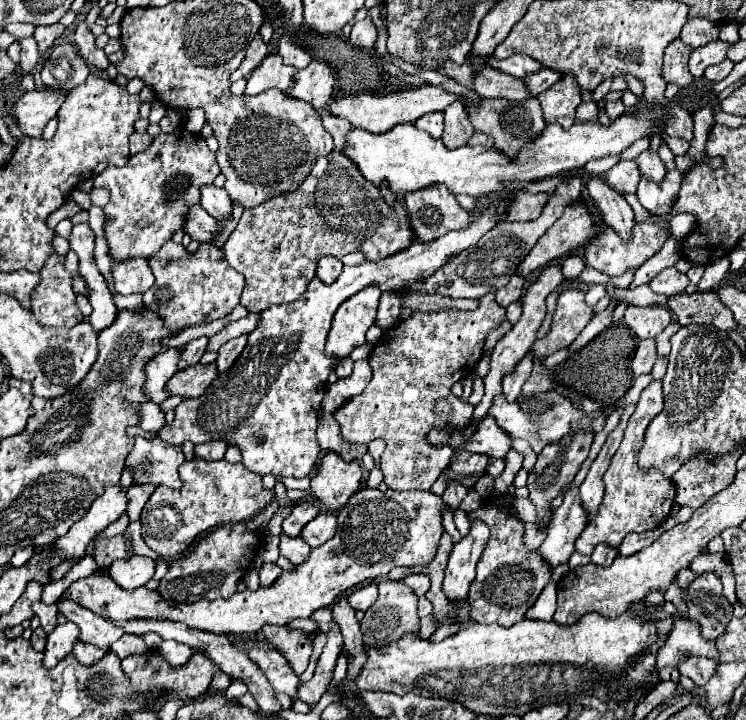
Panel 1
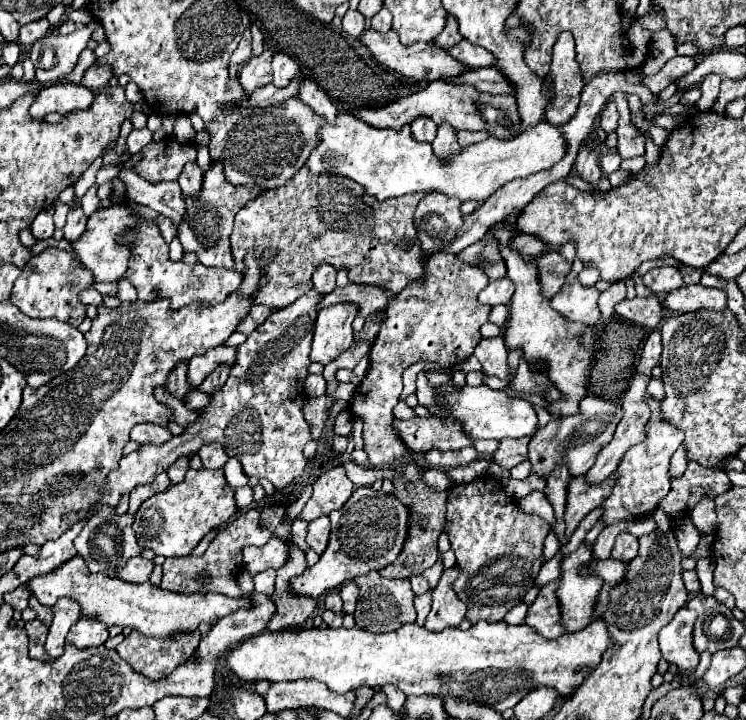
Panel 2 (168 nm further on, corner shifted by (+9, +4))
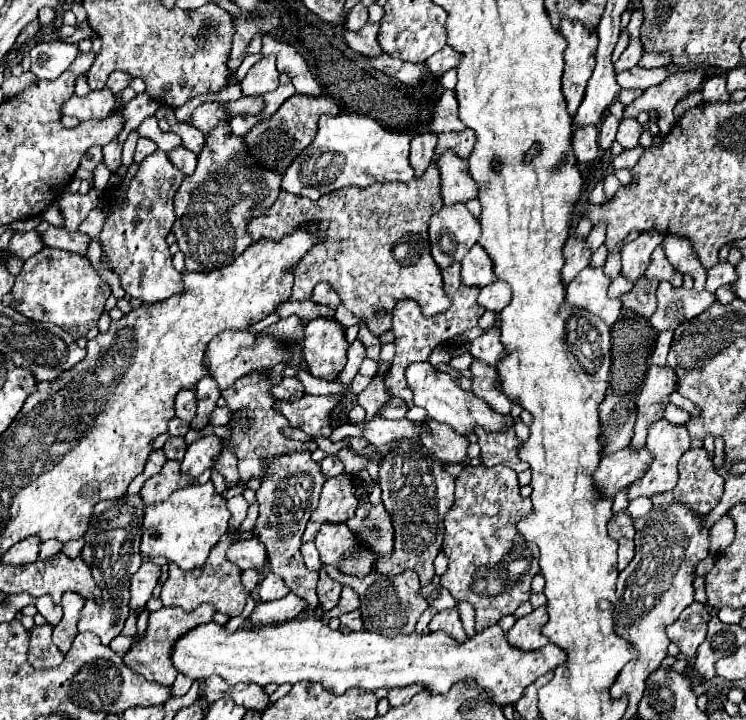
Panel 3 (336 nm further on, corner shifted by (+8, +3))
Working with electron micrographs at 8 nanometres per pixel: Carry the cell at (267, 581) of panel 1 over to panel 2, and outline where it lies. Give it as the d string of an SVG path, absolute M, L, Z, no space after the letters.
M272 570L258 572L258 574L254 576L256 592L260 592L260 594L272 594L272 592L274 592L274 576L276 576L276 572L272 572Z

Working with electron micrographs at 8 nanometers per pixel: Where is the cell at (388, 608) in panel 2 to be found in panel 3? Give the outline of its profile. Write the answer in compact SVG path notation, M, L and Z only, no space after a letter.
M325 567L325 569L329 573L329 577L333 577L341 585L347 585L359 593L361 613L363 613L363 621L365 621L367 631L373 631L373 633L379 633L385 637L397 637L401 633L411 635L415 631L417 619L429 607L421 595L419 577L413 571L403 571L395 577L373 573L373 577L357 579L357 577L341 577L341 573L337 573L337 569L333 569L333 567Z

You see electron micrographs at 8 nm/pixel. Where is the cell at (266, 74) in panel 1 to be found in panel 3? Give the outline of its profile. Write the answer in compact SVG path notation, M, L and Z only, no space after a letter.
M273 55L263 57L259 63L255 63L247 77L241 81L243 95L263 95L267 91L275 91L279 87L279 73L273 65Z

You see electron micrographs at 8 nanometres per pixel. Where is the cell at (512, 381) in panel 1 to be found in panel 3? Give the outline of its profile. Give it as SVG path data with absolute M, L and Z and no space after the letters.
M497 325L487 329L481 337L477 337L471 343L471 355L485 361L491 367L497 367L497 361L501 359L501 353L503 353L503 345L499 341L499 327Z

